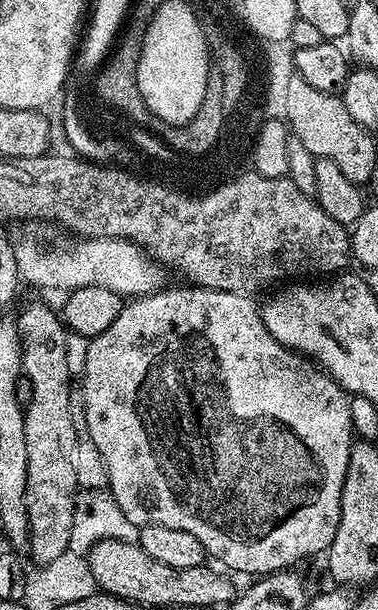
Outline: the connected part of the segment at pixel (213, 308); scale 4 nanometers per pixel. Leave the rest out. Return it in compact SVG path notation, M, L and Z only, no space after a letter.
M181 285L157 291L154 295L133 297L122 306L119 317L103 329L94 339L88 340L85 351L85 372L81 375L79 390L85 398L87 429L91 429L91 441L107 465L108 492L123 509L127 521L136 527L163 525L167 529L179 529L191 533L199 545L203 545L210 560L218 559L222 568L230 572L242 571L248 577L272 575L275 571L292 568L293 563L308 555L328 552L335 541L335 529L339 529L339 505L343 493L343 481L347 477L347 465L355 442L351 425L350 396L312 359L284 347L263 325L261 308L250 296L226 291L213 291L210 287Z

